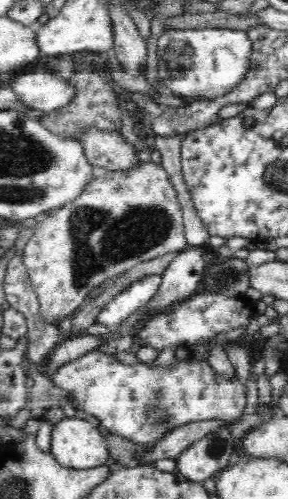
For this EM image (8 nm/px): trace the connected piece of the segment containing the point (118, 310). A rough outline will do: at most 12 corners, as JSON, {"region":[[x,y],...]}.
{"region":[[161,275],[130,283],[97,323],[117,327],[155,297]]}

